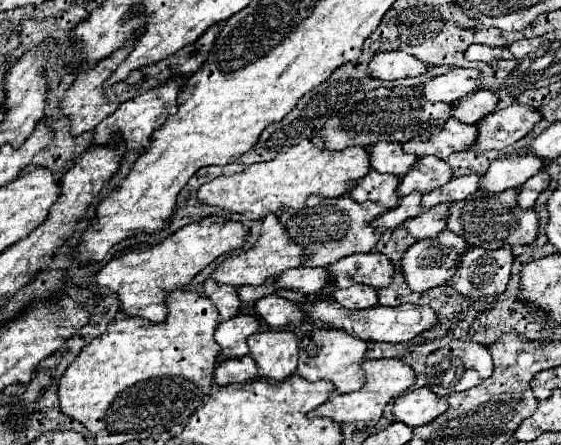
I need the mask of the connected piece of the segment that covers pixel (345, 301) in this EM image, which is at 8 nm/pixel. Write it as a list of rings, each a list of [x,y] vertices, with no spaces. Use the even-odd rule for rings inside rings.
[[[358,283],[348,289],[334,289],[332,297],[342,307],[352,307],[352,309],[370,309],[370,307],[378,305],[376,289],[372,289],[368,285],[358,285]]]

